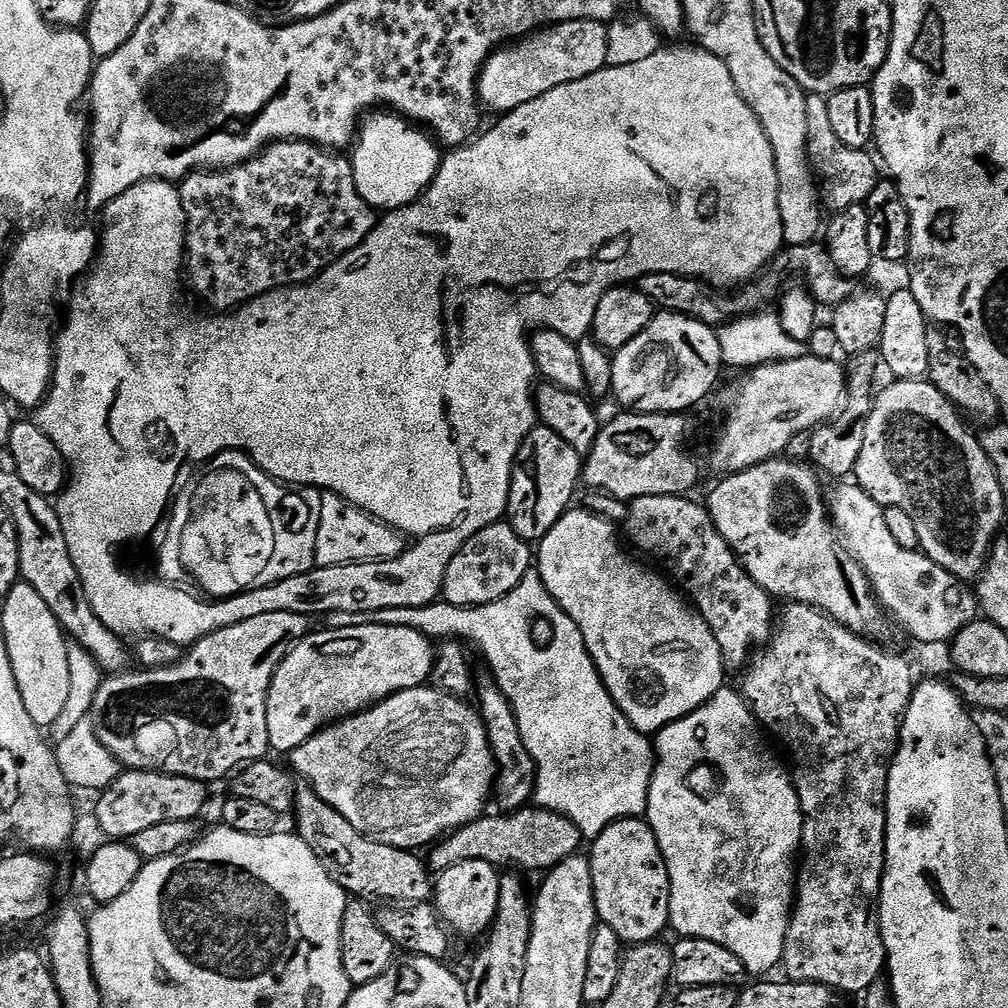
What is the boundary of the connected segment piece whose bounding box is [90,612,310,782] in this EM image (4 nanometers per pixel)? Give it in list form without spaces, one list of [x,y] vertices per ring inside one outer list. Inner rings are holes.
[[[271,612],[270,614],[258,614],[258,618],[246,618],[234,626],[226,626],[222,630],[210,633],[209,636],[202,637],[198,643],[191,645],[181,655],[179,662],[169,668],[150,668],[147,670],[125,670],[119,674],[109,675],[101,679],[100,689],[94,698],[92,715],[90,717],[93,730],[97,734],[98,742],[102,744],[119,760],[125,769],[139,770],[142,772],[165,772],[171,776],[181,776],[182,778],[194,778],[205,782],[220,780],[231,777],[233,773],[251,764],[253,760],[262,760],[269,755],[268,727],[266,726],[266,702],[268,701],[268,691],[272,676],[276,668],[286,658],[286,654],[295,644],[309,635],[309,617],[302,612]]]

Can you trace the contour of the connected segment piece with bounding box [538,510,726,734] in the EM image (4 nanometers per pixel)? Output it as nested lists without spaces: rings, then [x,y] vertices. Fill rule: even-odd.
[[[569,510],[565,512],[564,517],[545,534],[543,540],[539,541],[538,571],[542,582],[546,586],[546,590],[550,590],[550,594],[556,599],[558,606],[562,606],[563,612],[570,618],[574,618],[578,630],[582,630],[582,638],[586,642],[586,650],[590,654],[590,658],[596,663],[596,669],[606,686],[606,690],[610,694],[610,698],[614,698],[614,702],[620,707],[624,717],[631,722],[633,728],[645,734],[655,734],[661,732],[667,724],[672,724],[674,721],[680,720],[684,716],[689,716],[691,712],[701,708],[719,688],[725,687],[726,680],[724,680],[724,675],[726,675],[726,669],[718,642],[714,638],[710,626],[700,617],[700,613],[659,571],[656,571],[657,573],[651,572],[646,565],[639,564],[636,560],[631,560],[624,553],[624,548],[620,545],[620,540],[616,537],[615,531],[617,532],[617,529],[612,521],[604,520],[592,512],[583,510]]]

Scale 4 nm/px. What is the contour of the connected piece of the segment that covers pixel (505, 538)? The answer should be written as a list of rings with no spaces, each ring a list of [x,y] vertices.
[[[497,522],[478,530],[450,558],[450,566],[446,566],[442,600],[462,608],[477,608],[483,604],[494,602],[514,590],[518,582],[533,567],[534,548],[529,541],[520,535],[507,522]]]

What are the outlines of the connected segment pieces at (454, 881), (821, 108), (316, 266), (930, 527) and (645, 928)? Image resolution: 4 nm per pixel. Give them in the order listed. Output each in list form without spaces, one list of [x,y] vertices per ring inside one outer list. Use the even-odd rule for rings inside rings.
[[[477,860],[450,866],[450,870],[439,873],[434,880],[434,907],[441,920],[453,933],[461,932],[464,936],[487,933],[498,910],[500,878],[497,865]]]
[[[806,95],[806,142],[808,165],[812,167],[812,175],[820,185],[820,199],[829,213],[835,214],[850,206],[864,204],[870,198],[878,179],[877,161],[871,151],[851,148],[838,139],[838,134],[830,123],[826,96]]]
[[[277,140],[276,143],[268,145],[258,155],[251,156],[242,164],[234,164],[231,168],[223,170],[194,171],[179,181],[178,187],[186,225],[184,238],[186,280],[187,283],[192,283],[197,298],[204,304],[212,304],[211,311],[216,314],[235,312],[256,296],[279,288],[293,288],[296,284],[307,284],[309,280],[320,275],[325,268],[330,267],[339,256],[345,256],[350,250],[357,248],[376,229],[378,223],[377,209],[371,208],[362,198],[362,194],[358,194],[358,186],[354,186],[351,159],[339,151],[325,150],[310,140]]]
[[[927,379],[896,380],[892,382],[888,392],[881,394],[876,408],[873,409],[871,407],[865,417],[864,441],[860,455],[858,455],[854,479],[856,478],[855,483],[862,490],[866,490],[866,494],[870,494],[870,498],[874,498],[874,502],[885,506],[896,505],[909,514],[910,518],[914,520],[917,531],[919,551],[923,552],[925,556],[929,556],[934,562],[938,562],[938,566],[942,566],[942,570],[954,574],[959,580],[972,582],[984,571],[984,564],[988,561],[988,551],[992,548],[992,542],[1001,535],[1000,527],[1004,524],[1004,500],[1006,500],[1006,494],[998,482],[994,466],[990,462],[986,450],[980,444],[977,433],[972,433],[964,425],[963,419],[965,420],[965,417],[961,415],[956,405],[947,400]]]
[[[647,819],[615,820],[591,841],[590,848],[597,917],[606,926],[610,926],[610,930],[614,930],[614,934],[618,934],[625,945],[644,944],[647,940],[657,939],[661,935],[659,932],[663,928],[667,929],[670,924],[670,874],[658,846],[658,838]]]

